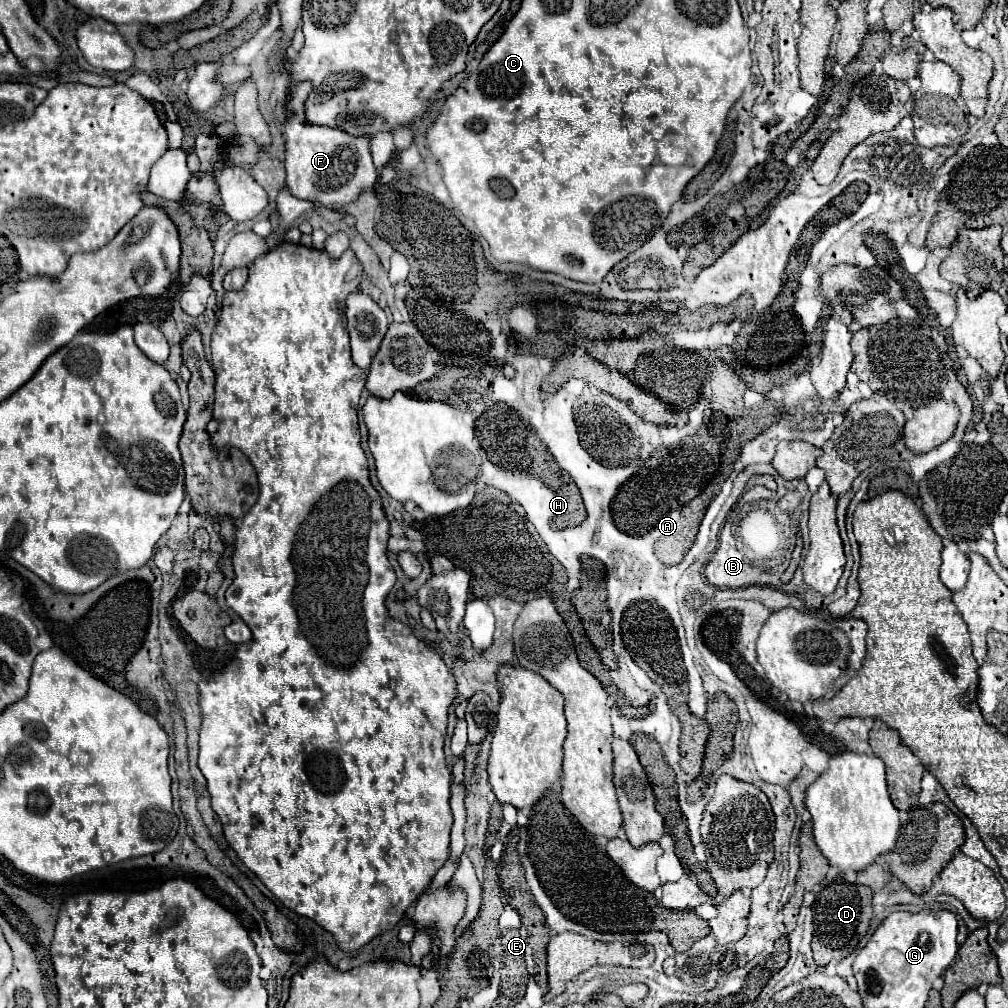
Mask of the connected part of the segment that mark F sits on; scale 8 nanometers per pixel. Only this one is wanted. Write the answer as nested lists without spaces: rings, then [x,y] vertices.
[[[312,82],[288,84],[288,98],[284,100],[284,148],[286,148],[286,184],[296,198],[310,200],[322,206],[346,204],[358,198],[358,194],[374,186],[376,168],[370,156],[370,140],[366,136],[350,136],[340,128],[316,126],[306,122],[304,102],[312,92]]]

